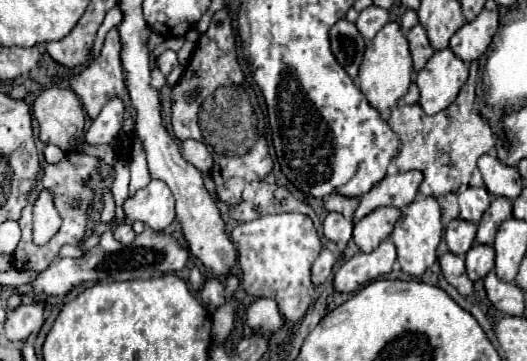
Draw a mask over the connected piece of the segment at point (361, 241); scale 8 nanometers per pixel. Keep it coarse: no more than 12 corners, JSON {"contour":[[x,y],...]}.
{"contour":[[373,210],[353,228],[353,240],[363,252],[389,238],[401,210]]}

